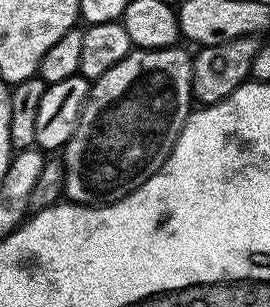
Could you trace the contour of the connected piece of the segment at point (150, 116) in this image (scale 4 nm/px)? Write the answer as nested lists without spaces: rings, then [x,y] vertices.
[[[181,46],[137,48],[129,52],[123,62],[111,66],[107,74],[89,85],[89,97],[79,114],[75,134],[71,134],[63,149],[64,199],[75,204],[100,206],[113,204],[139,190],[147,178],[164,166],[193,103],[193,56],[190,53],[185,53]]]

